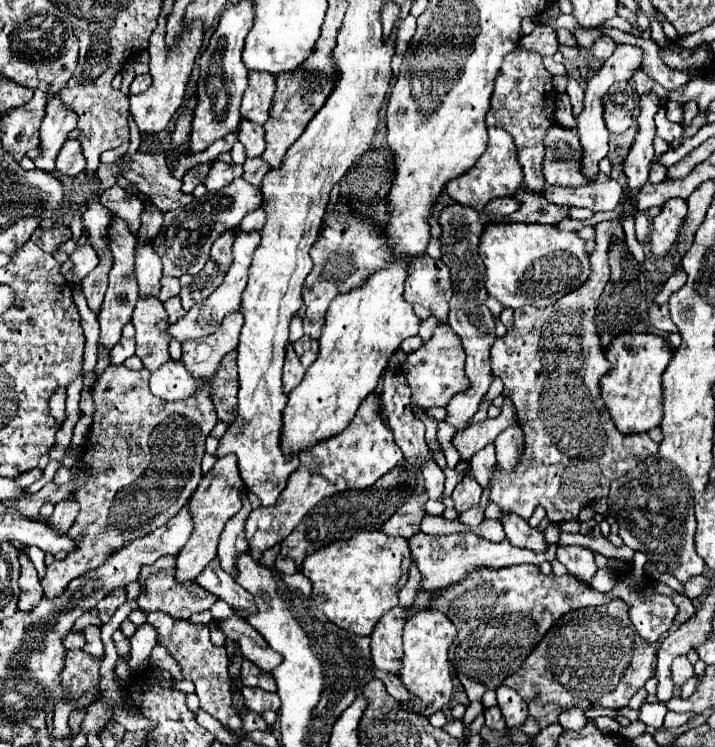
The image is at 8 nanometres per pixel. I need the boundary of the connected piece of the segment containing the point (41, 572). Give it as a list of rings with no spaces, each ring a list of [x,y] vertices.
[[[10,541],[13,546],[18,551],[25,551],[31,562],[33,562],[34,567],[38,573],[39,579],[43,579],[46,574],[46,566],[44,564],[45,553],[41,551],[38,547],[35,546],[27,546],[19,543],[18,541]]]

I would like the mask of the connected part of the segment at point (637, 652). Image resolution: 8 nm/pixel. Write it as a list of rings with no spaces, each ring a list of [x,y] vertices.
[[[615,599],[607,605],[577,609],[561,617],[521,669],[505,679],[505,685],[521,695],[529,705],[529,715],[541,727],[557,723],[557,715],[571,707],[581,707],[583,711],[591,707],[621,709],[655,675],[659,645],[661,641],[647,643],[637,635],[625,603]]]

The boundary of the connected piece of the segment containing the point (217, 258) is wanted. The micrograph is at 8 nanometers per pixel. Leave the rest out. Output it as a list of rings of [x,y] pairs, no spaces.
[[[229,229],[229,231],[225,231],[225,233],[213,243],[213,249],[211,249],[211,257],[213,257],[213,261],[217,263],[219,273],[223,273],[223,275],[227,273],[227,269],[229,269],[231,263],[233,263],[233,255],[231,255],[233,239],[235,239],[235,233]]]

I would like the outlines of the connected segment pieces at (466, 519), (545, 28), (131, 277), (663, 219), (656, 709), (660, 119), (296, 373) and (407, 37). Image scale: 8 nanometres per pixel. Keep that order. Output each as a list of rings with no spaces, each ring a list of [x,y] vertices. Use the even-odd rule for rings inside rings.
[[[484,489],[483,495],[481,497],[481,500],[477,506],[475,506],[472,509],[469,509],[463,513],[461,513],[457,519],[470,526],[470,527],[476,527],[479,525],[484,519],[484,512],[487,506],[487,503],[489,501],[489,491]],[[487,499],[487,502],[486,502]]]
[[[537,25],[533,29],[533,33],[529,35],[523,35],[519,45],[523,49],[533,49],[535,53],[539,55],[555,55],[557,49],[559,49],[559,43],[557,43],[557,33],[549,27],[549,25]]]
[[[117,219],[111,225],[111,229],[113,229],[113,233],[117,233],[117,237],[113,237],[113,267],[109,271],[109,287],[105,293],[105,301],[103,301],[103,307],[97,317],[99,325],[101,325],[99,347],[105,347],[105,349],[111,349],[113,345],[119,343],[121,331],[131,321],[131,313],[139,299],[139,285],[137,285],[137,277],[135,277],[135,243],[137,243],[137,239],[133,237],[133,233],[129,233],[127,223],[123,219]]]
[[[669,199],[663,203],[661,213],[651,221],[649,251],[655,261],[665,259],[673,249],[685,213],[687,213],[687,203],[683,199]]]
[[[645,703],[641,709],[639,709],[639,721],[643,721],[645,725],[651,725],[651,727],[661,727],[663,725],[663,717],[667,715],[667,705],[665,703]]]
[[[661,107],[661,113],[657,113],[657,127],[659,127],[659,137],[669,145],[673,145],[673,141],[681,137],[681,125],[667,121],[665,107]]]
[[[291,345],[287,349],[287,357],[285,357],[285,365],[283,365],[283,391],[289,393],[305,375],[305,367],[299,363],[297,355],[293,353]]]
[[[407,15],[405,21],[401,21],[399,29],[397,29],[397,39],[395,39],[395,53],[397,55],[403,55],[407,51],[413,35],[415,35],[415,17]]]

